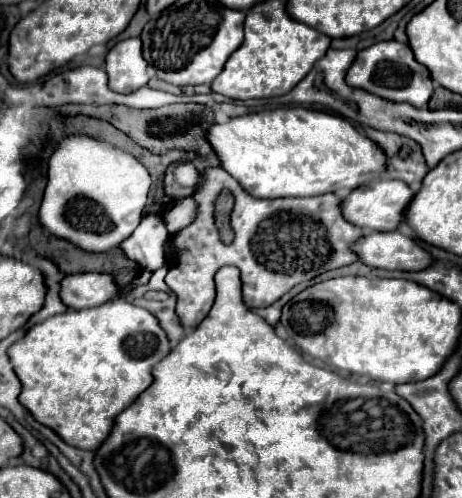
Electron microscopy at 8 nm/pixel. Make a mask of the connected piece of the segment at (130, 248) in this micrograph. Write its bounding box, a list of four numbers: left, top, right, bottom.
[120,214,166,272]

